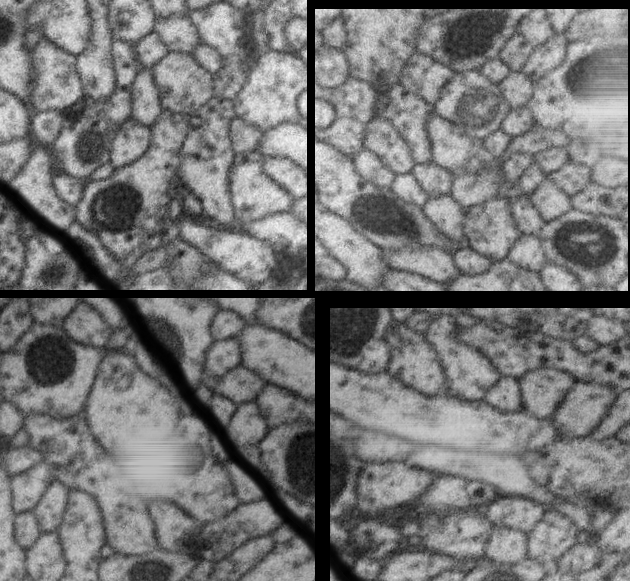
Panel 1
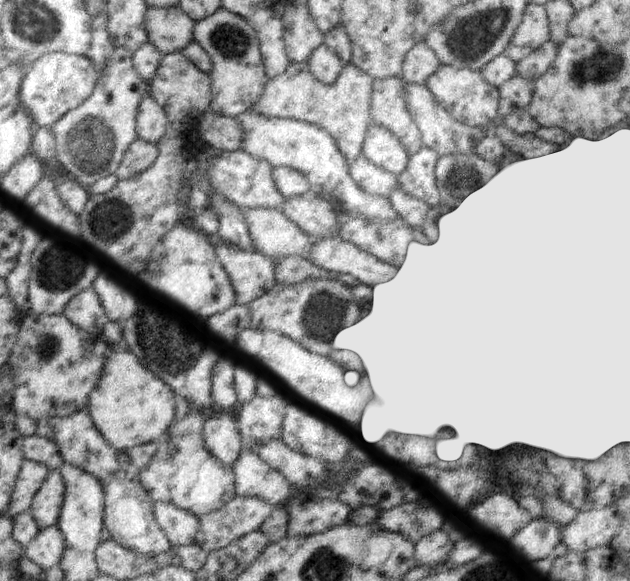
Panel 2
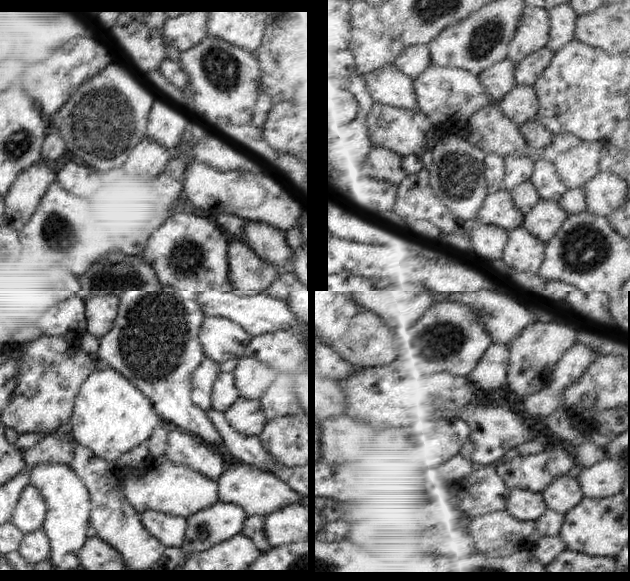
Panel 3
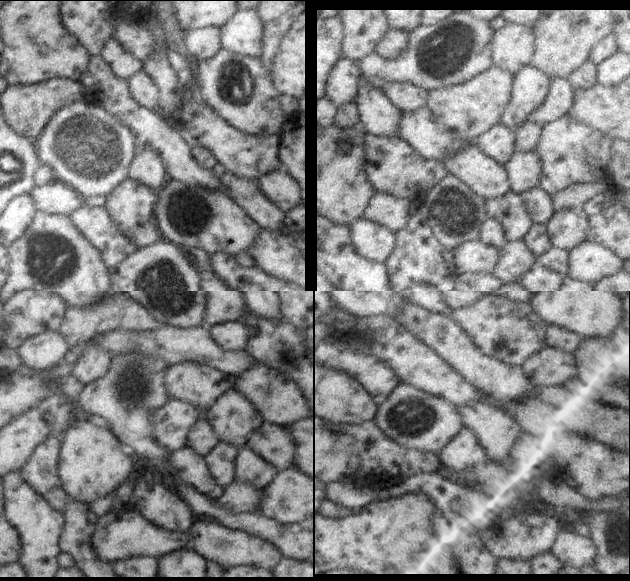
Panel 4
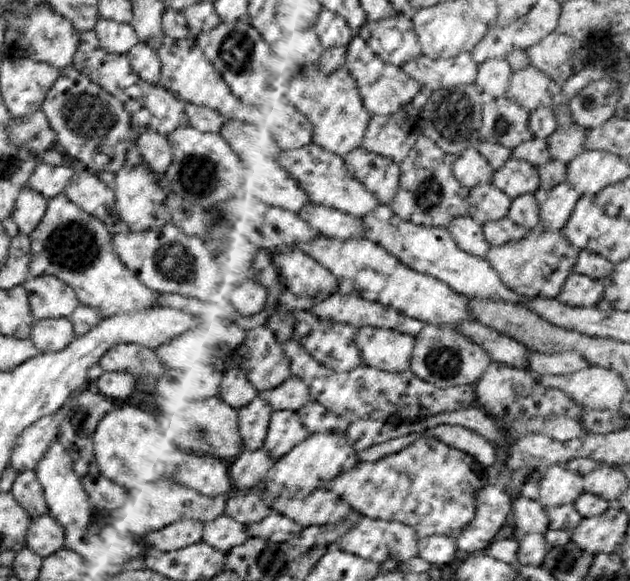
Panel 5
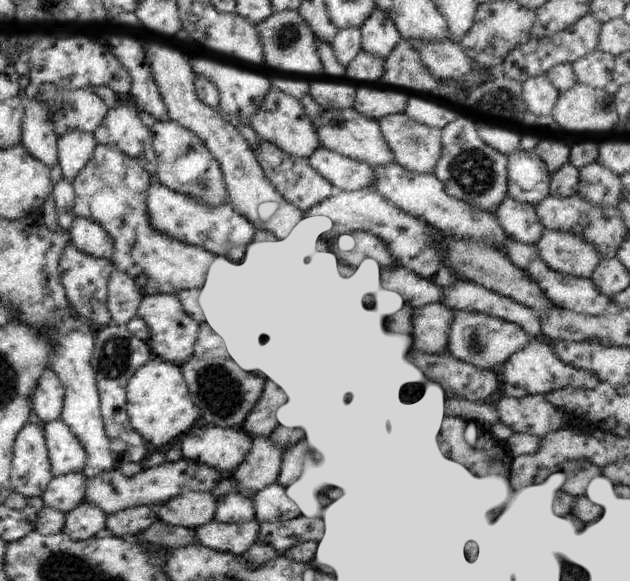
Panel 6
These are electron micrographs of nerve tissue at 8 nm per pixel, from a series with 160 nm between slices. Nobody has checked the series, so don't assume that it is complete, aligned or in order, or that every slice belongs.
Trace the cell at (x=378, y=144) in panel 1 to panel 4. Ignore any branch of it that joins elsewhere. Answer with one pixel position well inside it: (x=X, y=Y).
(x=392, y=213)

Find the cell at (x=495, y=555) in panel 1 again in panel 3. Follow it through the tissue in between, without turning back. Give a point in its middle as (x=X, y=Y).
(x=527, y=506)

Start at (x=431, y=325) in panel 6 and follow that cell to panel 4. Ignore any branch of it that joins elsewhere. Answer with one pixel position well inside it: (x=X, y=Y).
(x=335, y=397)

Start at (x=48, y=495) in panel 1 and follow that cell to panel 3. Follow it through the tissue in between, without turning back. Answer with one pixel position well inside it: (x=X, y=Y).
(x=28, y=515)

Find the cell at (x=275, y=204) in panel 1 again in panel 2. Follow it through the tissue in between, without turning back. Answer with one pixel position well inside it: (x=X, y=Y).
(x=233, y=174)

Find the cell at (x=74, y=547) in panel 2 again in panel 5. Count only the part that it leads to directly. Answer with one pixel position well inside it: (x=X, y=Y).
(x=66, y=501)

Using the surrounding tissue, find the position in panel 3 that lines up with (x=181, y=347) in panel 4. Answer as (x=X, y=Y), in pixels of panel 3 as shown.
(x=195, y=303)

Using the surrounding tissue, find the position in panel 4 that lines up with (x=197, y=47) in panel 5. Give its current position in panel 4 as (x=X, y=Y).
(x=197, y=85)

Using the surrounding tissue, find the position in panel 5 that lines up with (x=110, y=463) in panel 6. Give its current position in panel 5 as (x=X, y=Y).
(x=89, y=516)

